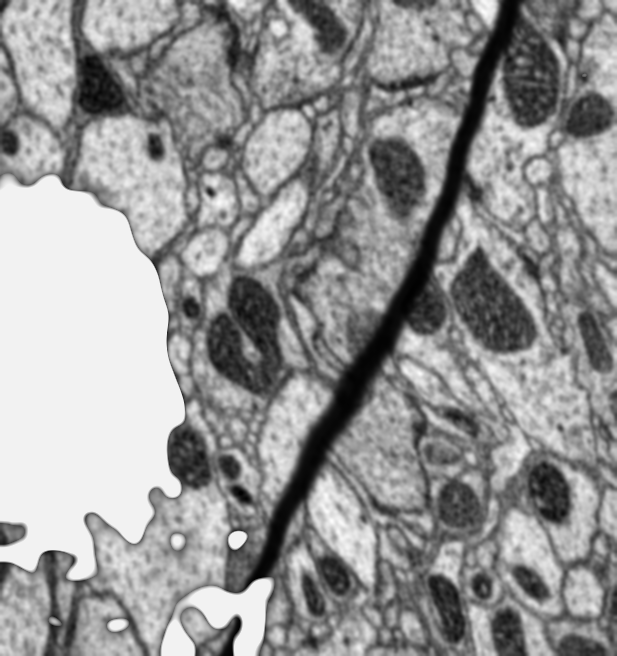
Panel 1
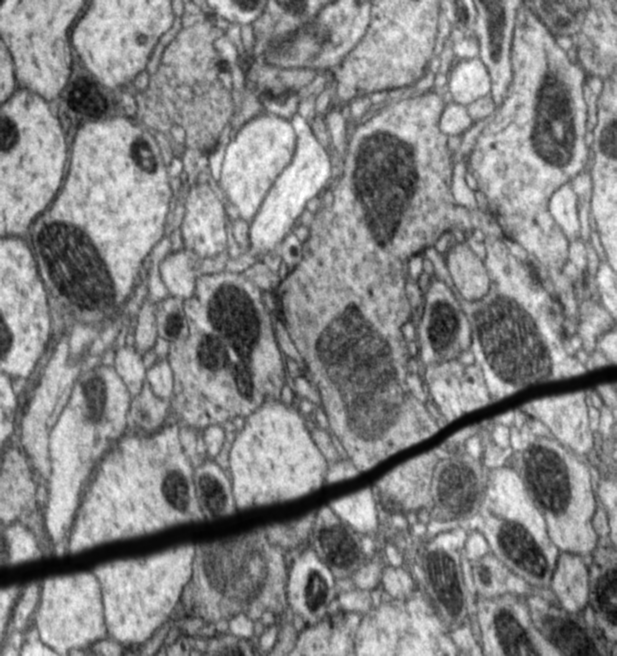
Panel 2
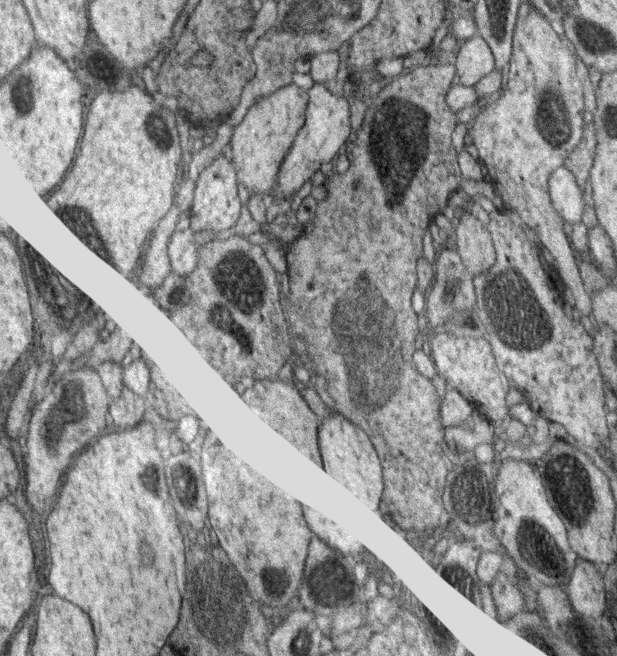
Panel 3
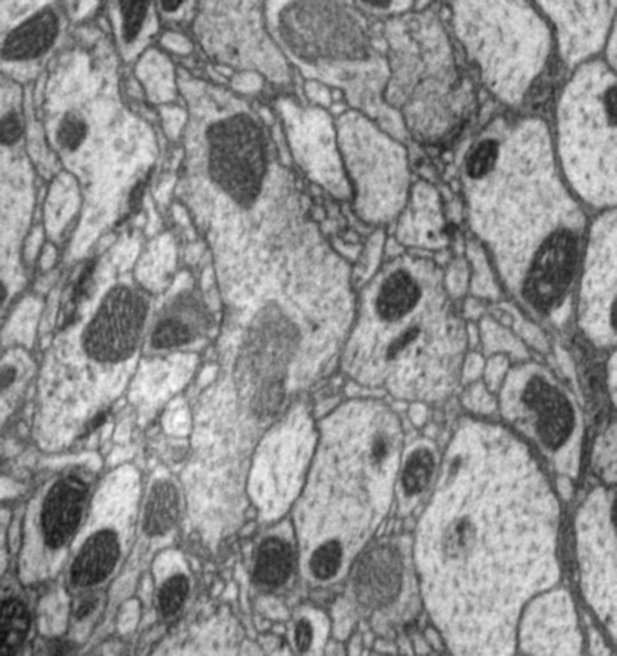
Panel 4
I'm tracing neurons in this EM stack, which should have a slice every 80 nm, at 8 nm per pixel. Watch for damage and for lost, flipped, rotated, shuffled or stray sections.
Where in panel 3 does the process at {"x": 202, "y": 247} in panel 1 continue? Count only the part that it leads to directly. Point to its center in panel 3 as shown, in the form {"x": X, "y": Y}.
{"x": 182, "y": 249}

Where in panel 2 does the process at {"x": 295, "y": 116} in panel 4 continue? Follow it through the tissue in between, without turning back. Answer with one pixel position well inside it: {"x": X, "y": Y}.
{"x": 305, "y": 178}

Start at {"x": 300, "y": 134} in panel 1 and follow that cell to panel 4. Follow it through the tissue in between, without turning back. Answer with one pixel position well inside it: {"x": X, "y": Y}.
{"x": 377, "y": 165}

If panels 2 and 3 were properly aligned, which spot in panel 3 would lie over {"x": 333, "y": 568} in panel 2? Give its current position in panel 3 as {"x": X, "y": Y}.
{"x": 326, "y": 612}

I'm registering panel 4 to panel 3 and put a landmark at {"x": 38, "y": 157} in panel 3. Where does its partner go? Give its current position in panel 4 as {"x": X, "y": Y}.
{"x": 595, "y": 174}

